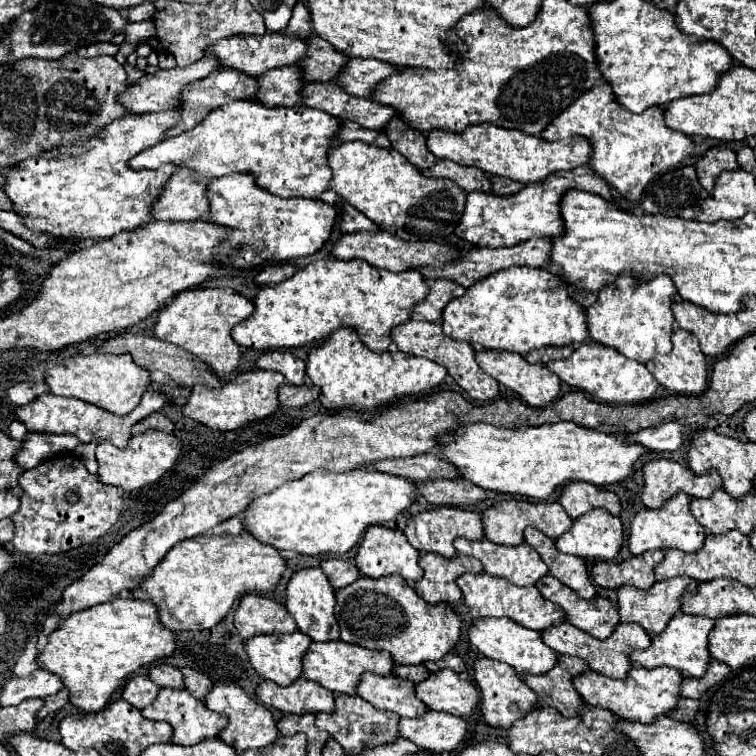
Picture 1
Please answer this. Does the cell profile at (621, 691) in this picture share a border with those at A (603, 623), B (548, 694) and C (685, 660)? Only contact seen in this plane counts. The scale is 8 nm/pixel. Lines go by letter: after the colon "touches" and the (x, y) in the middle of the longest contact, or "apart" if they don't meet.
A: apart
B: touches (574, 687)
C: touches (660, 666)

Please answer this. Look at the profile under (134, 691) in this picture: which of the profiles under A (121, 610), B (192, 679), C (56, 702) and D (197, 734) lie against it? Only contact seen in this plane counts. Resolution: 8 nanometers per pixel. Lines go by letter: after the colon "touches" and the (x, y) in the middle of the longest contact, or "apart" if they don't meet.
A: touches (130, 676)
B: apart
C: apart
D: touches (152, 701)

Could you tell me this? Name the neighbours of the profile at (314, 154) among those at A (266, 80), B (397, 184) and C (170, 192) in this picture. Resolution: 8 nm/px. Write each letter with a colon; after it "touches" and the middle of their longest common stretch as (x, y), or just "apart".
A: touches (274, 106)
B: touches (329, 167)
C: touches (192, 175)

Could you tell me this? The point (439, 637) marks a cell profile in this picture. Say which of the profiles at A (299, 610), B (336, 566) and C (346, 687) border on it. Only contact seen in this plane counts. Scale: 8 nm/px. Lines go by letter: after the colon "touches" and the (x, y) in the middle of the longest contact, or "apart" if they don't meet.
A: touches (334, 615)
B: touches (350, 583)
C: touches (370, 648)

